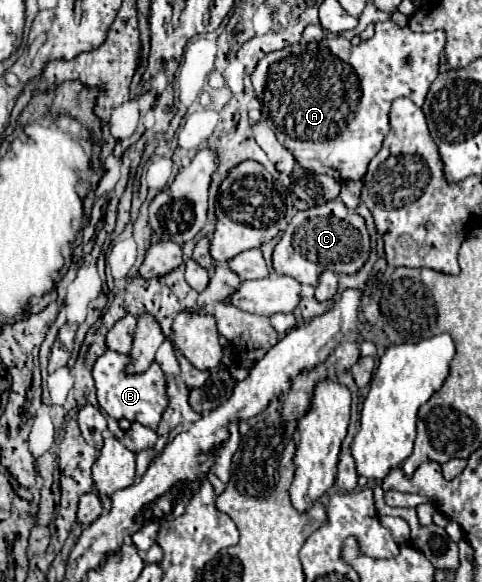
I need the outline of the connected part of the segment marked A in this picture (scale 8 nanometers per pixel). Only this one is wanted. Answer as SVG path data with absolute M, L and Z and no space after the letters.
M394 21L376 23L374 37L354 47L346 37L332 37L320 43L294 43L262 57L252 71L252 85L260 103L268 107L276 129L288 135L288 147L296 161L314 173L326 173L338 183L360 181L370 159L380 151L388 135L388 109L396 97L410 97L418 107L424 103L430 83L438 77L440 53L444 51L444 31L412 33Z

